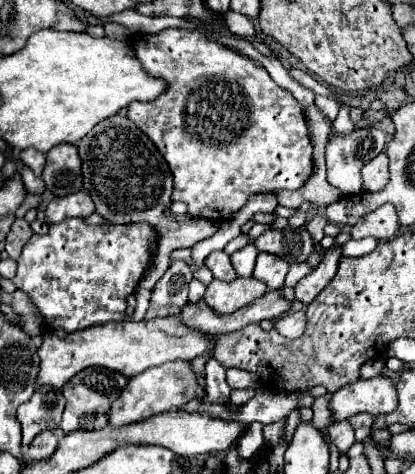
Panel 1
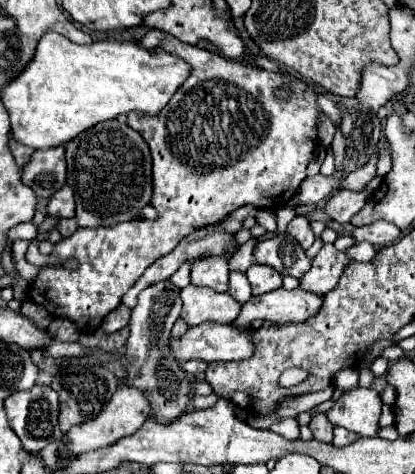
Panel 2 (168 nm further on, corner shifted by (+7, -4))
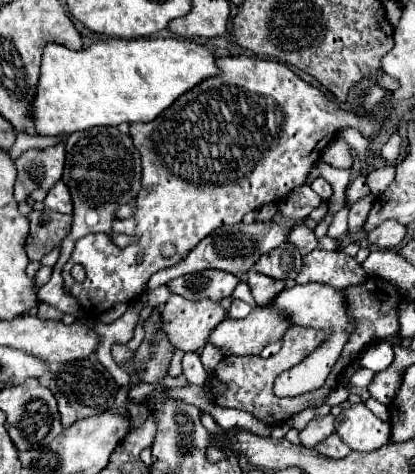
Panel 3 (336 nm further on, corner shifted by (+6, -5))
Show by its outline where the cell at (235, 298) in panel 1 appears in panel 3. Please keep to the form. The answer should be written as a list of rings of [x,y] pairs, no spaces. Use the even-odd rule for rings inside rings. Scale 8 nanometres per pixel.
[[[172,295],[164,303],[160,317],[162,317],[160,331],[168,337],[174,349],[200,351],[208,343],[214,325],[218,325],[226,315],[220,303],[190,301]]]

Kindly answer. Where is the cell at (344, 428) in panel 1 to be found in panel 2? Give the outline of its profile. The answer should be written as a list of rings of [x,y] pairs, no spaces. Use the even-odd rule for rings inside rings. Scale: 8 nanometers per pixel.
[[[323,414],[313,416],[313,420],[309,422],[309,428],[313,432],[313,438],[317,438],[319,442],[331,442],[333,440],[333,426],[329,424],[329,420]]]

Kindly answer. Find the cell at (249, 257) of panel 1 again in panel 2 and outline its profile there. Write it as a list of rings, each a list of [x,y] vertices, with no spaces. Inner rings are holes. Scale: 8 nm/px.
[[[231,272],[229,274],[229,290],[227,290],[233,298],[237,298],[241,304],[245,304],[251,296],[251,286],[249,280],[245,276],[245,272]]]

